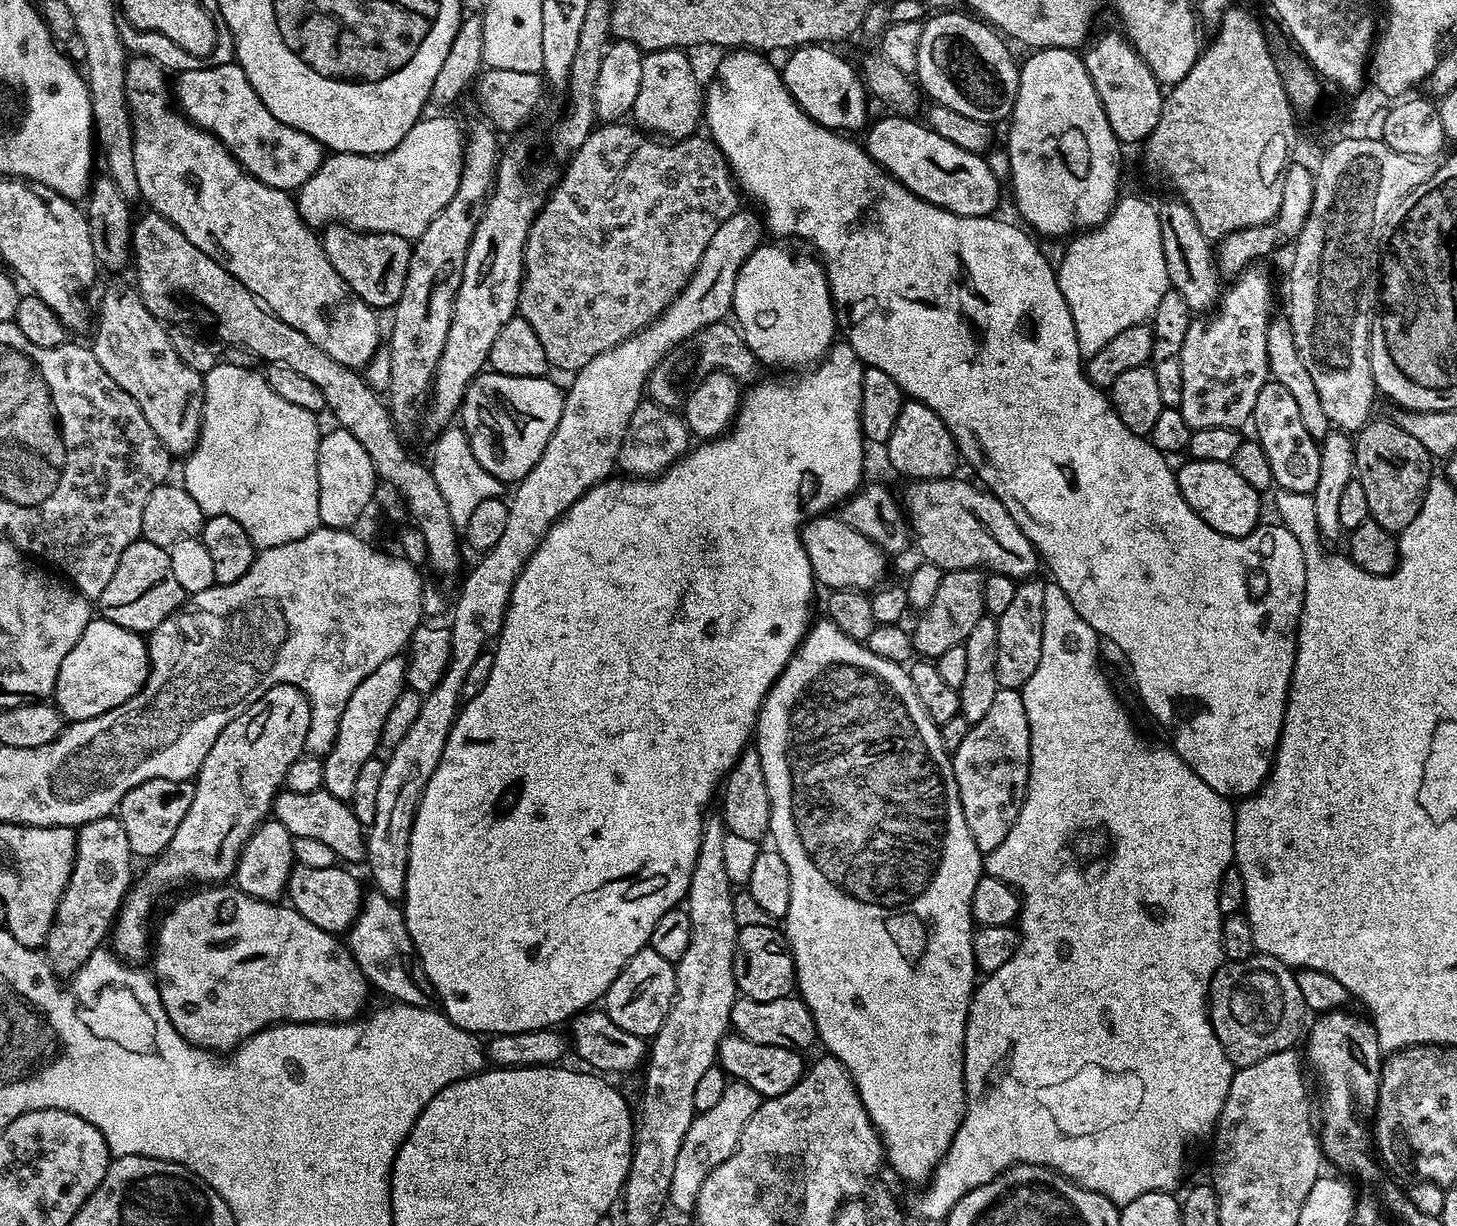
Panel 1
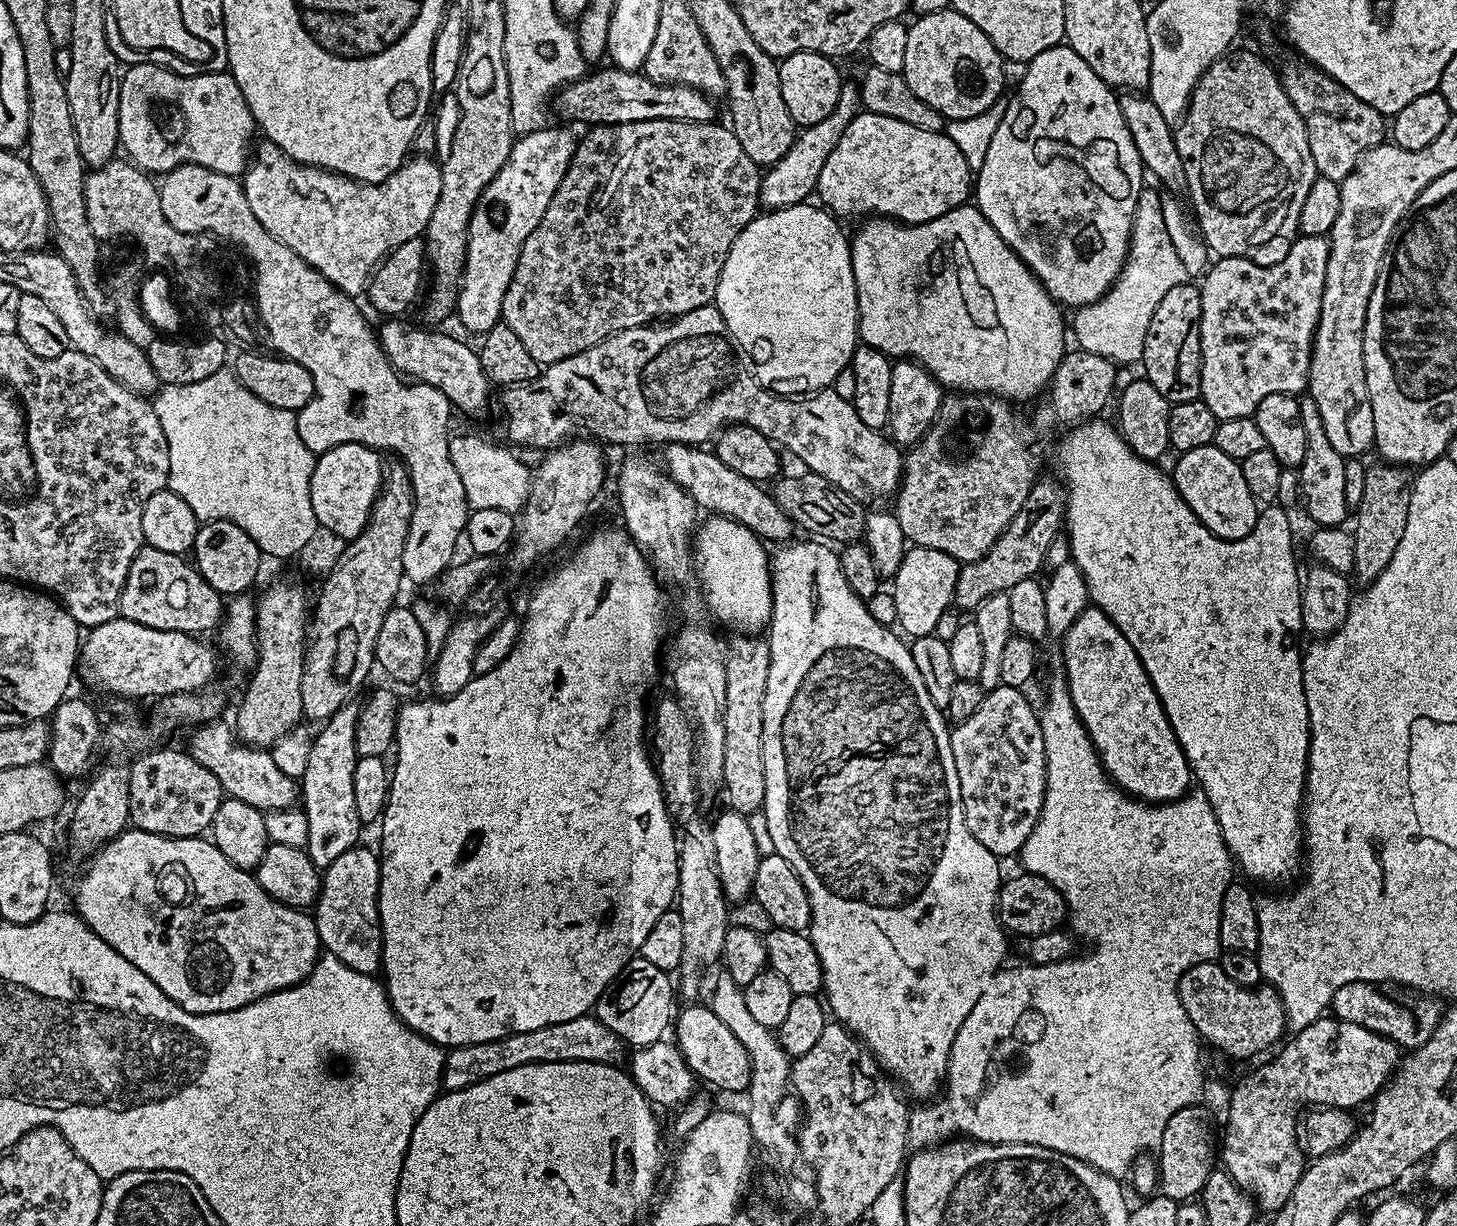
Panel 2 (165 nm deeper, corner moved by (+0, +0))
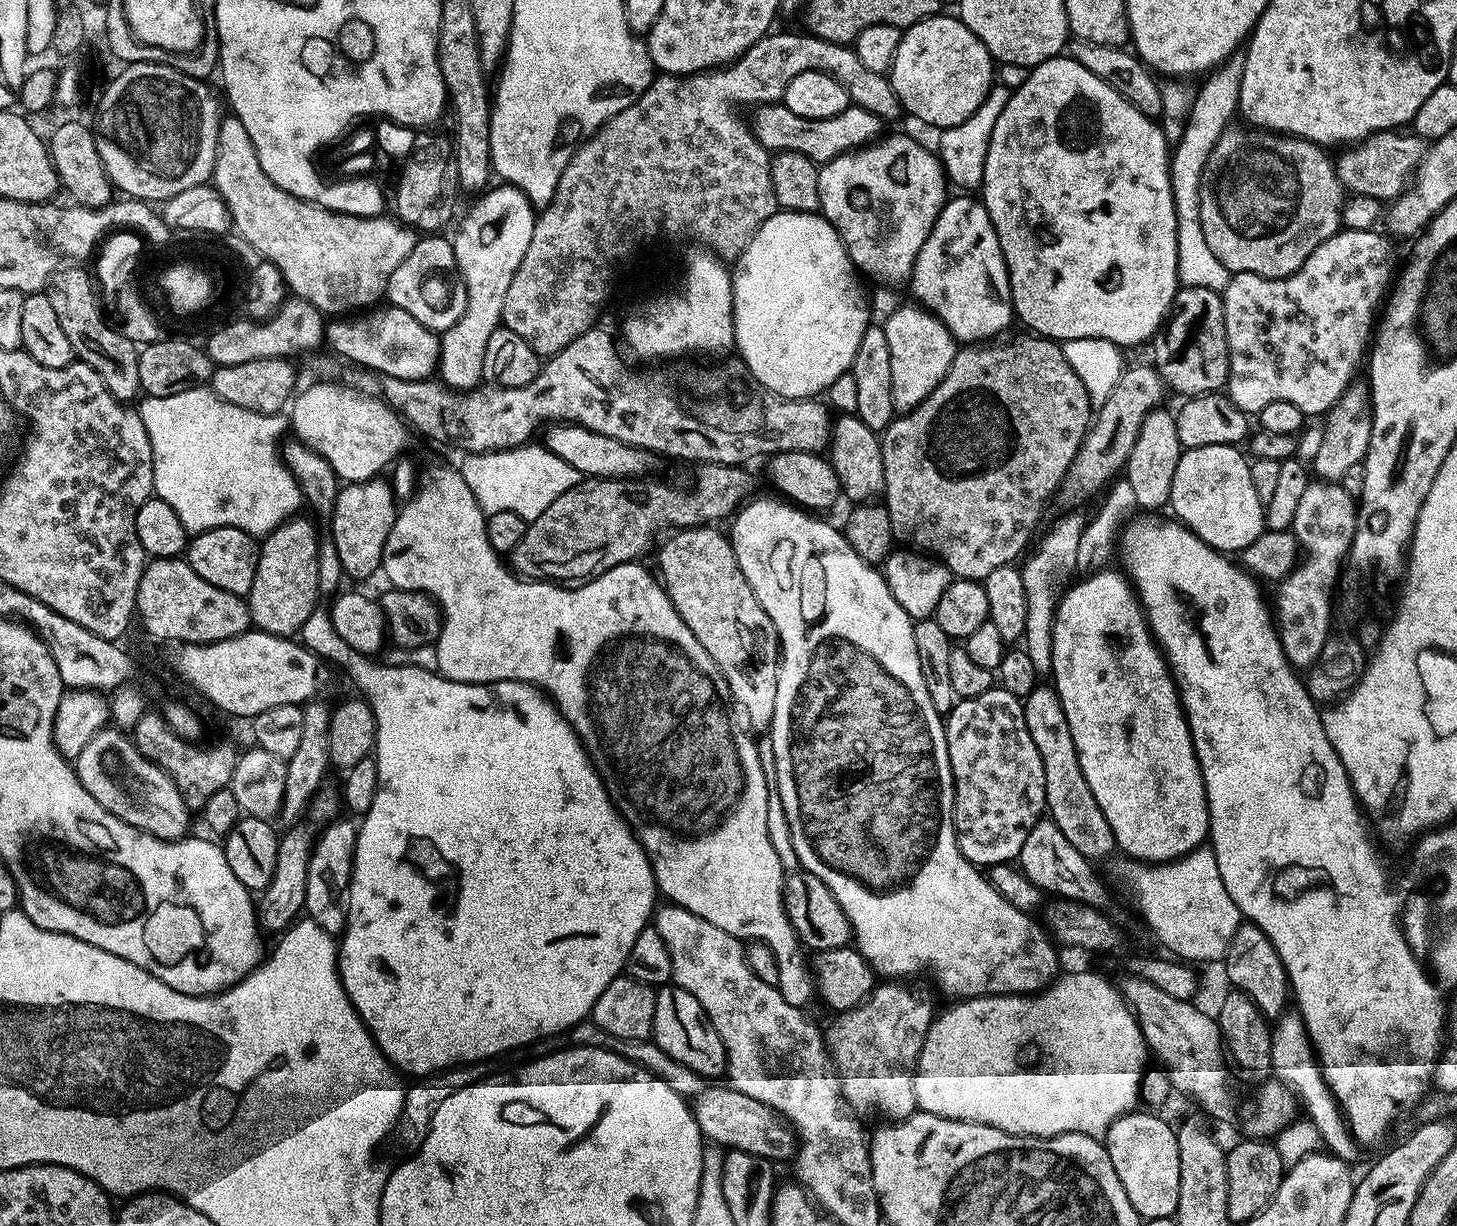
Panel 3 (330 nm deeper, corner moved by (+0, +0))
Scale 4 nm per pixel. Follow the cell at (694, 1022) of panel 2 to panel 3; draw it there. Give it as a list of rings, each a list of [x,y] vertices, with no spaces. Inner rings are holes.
[[[664,986],[657,991],[651,1039],[655,1040],[658,1046],[662,1046],[662,1050],[666,1050],[670,1058],[678,1058],[682,1066],[690,1066],[690,1070],[694,1070],[699,1076],[723,1077],[727,1073],[728,1059],[722,1046],[722,1038],[718,1038],[718,1030],[714,1030],[698,998],[694,998],[694,994],[686,990]]]

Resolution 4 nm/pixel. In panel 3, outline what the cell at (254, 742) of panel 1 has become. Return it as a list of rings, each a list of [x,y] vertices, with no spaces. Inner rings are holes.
[[[300,519],[287,520],[263,537],[259,545],[260,557],[256,563],[254,586],[250,586],[246,597],[252,624],[259,631],[274,636],[295,637],[321,599],[318,586],[318,546],[321,537],[316,534],[318,528],[311,519]]]

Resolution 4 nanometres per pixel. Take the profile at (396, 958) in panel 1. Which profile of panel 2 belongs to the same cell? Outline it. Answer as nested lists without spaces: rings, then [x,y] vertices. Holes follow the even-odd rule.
[[[364,844],[356,845],[342,854],[337,861],[332,862],[328,868],[323,869],[320,893],[317,896],[312,917],[318,930],[320,945],[329,955],[338,958],[352,970],[375,975],[383,963],[383,936],[380,911],[377,906],[381,888],[381,868],[379,855],[365,846]]]

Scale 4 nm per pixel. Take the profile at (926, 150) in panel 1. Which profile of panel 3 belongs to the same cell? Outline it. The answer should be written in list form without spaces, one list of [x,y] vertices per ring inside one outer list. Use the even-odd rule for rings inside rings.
[[[888,136],[864,145],[862,148],[856,148],[852,152],[842,154],[838,158],[834,158],[828,164],[819,165],[820,173],[818,174],[818,194],[820,195],[819,211],[825,218],[833,224],[838,230],[838,234],[842,238],[842,242],[846,246],[846,250],[850,254],[852,264],[856,267],[856,271],[868,276],[872,280],[877,280],[880,284],[900,284],[909,279],[912,274],[912,267],[916,261],[916,255],[920,253],[920,247],[926,242],[926,238],[930,234],[930,230],[934,226],[936,219],[940,217],[940,211],[944,209],[946,201],[950,196],[950,185],[948,177],[944,175],[944,165],[940,163],[940,157],[935,151],[932,152],[928,148],[923,148],[918,141],[912,136]]]

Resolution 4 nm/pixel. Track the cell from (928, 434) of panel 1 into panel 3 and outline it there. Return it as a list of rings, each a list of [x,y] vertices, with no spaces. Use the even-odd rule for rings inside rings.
[[[912,302],[905,308],[894,309],[882,327],[886,346],[890,346],[890,398],[894,398],[894,410],[897,414],[912,412],[946,378],[946,370],[950,370],[958,351],[958,342],[934,313]]]

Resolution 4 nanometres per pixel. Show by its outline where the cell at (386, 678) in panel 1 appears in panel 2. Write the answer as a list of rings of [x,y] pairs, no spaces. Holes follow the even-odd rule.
[[[349,702],[341,706],[329,720],[323,721],[321,728],[324,729],[315,733],[310,746],[306,774],[298,781],[308,827],[306,851],[313,866],[321,870],[328,868],[362,840],[362,825],[358,809],[354,807],[354,766],[358,759],[354,730],[359,713],[359,707]]]

